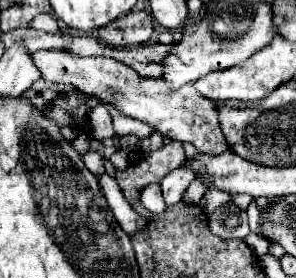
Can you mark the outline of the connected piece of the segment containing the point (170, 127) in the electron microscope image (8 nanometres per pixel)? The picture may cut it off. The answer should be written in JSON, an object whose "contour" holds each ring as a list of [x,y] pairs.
{"contour":[[[66,49],[36,51],[32,53],[32,61],[38,67],[42,79],[70,83],[86,95],[98,97],[104,103],[114,103],[122,115],[148,123],[174,141],[190,141],[202,153],[220,155],[228,151],[228,143],[218,121],[218,103],[210,103],[210,99],[200,95],[194,83],[186,83],[180,89],[170,89],[166,87],[166,81],[144,79],[122,61],[110,57],[78,57]]]}

